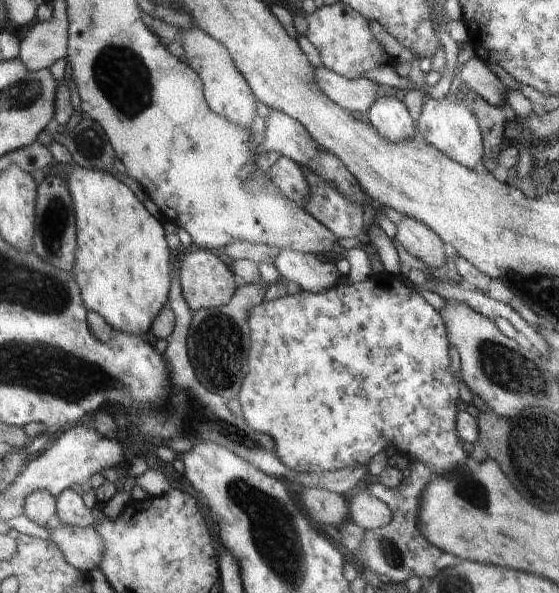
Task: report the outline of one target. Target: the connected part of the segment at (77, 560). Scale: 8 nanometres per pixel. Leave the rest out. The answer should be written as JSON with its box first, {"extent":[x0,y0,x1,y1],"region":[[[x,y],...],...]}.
{"extent":[46,523,105,571],"region":[[[53,523],[46,529],[68,562],[80,571],[94,571],[102,561],[105,539],[94,526],[85,528]]]}

